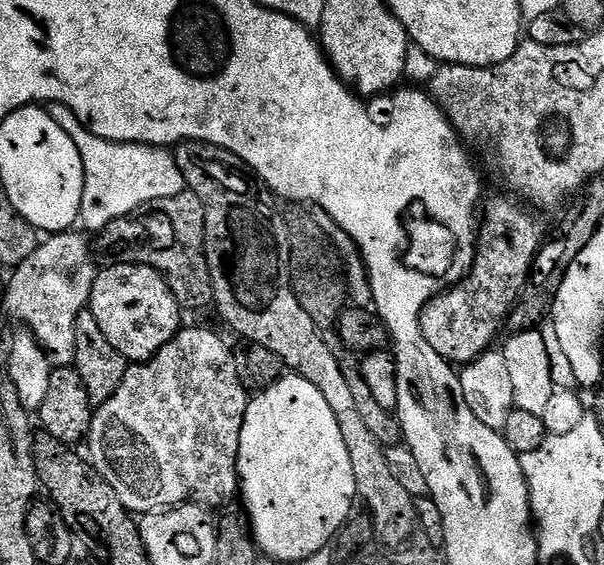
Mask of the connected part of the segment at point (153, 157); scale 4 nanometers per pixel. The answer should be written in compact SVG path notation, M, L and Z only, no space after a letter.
M51 103L47 110L59 129L63 129L63 133L75 141L75 149L79 149L79 157L83 157L85 180L79 223L86 227L86 232L100 233L104 227L111 225L111 221L127 217L127 213L151 201L175 197L187 190L185 178L172 150L149 147L146 143L107 141L103 137L95 137L95 133L81 124L79 117L75 117L67 105Z

